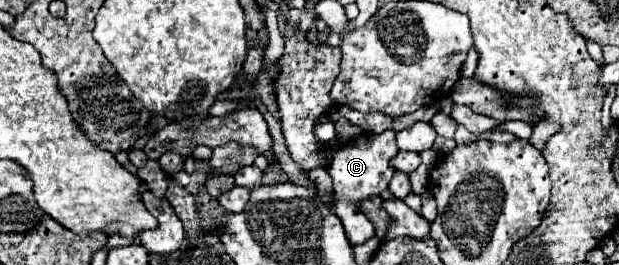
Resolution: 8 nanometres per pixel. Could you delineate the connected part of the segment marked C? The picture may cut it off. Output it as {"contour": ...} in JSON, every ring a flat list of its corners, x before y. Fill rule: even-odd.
{"contour":[[383,131,379,135,363,133,363,135,359,135,359,139,353,139,351,143,343,145,333,155,329,175,333,179,333,189,335,189,335,213,343,221,343,227,345,227,345,233,347,233,351,245,361,245,375,235,373,223,359,211,357,203,387,189,387,185,395,173,395,169,389,165,389,161,397,155,397,151,399,149,395,143,395,131]]}

